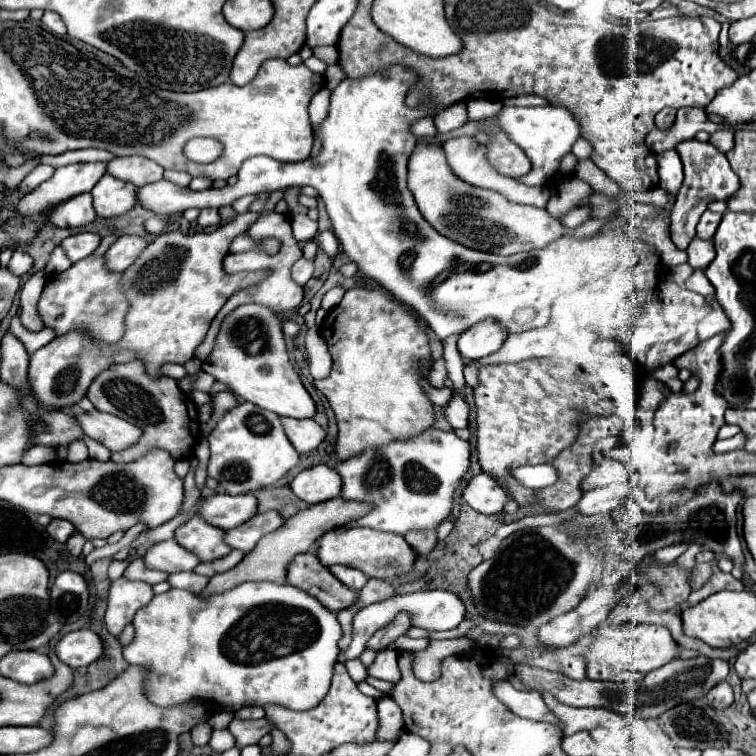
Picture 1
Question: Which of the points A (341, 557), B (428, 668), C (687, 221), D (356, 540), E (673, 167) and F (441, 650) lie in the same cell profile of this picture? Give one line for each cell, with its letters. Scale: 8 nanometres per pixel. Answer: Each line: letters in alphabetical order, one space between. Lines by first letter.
A D
B F
C
E

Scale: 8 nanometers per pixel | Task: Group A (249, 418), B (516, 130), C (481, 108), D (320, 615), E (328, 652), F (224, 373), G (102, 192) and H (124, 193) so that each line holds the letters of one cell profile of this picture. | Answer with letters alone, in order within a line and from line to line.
A
B
C
D E
F
G H

